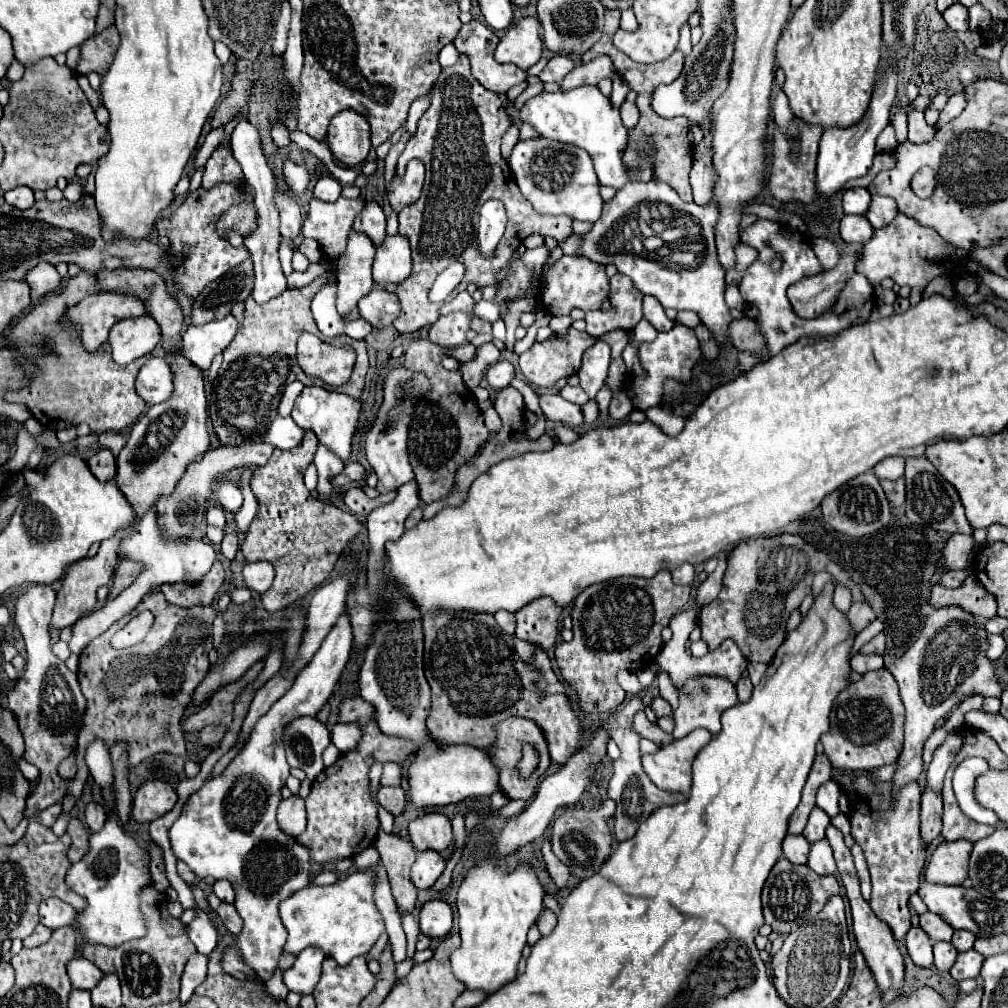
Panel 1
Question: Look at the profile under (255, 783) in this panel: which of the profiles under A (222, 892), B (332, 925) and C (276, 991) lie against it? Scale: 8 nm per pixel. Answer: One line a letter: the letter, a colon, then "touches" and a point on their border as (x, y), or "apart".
A: touches (232, 885)
B: touches (280, 916)
C: touches (271, 977)

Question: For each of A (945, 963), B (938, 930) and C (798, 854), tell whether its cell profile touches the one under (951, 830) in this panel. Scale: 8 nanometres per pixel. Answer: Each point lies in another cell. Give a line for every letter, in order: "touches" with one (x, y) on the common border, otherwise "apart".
A: apart
B: apart
C: apart

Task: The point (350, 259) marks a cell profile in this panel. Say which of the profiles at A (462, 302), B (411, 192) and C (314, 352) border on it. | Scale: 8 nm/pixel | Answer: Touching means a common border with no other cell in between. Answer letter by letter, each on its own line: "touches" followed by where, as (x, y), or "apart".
A: apart
B: apart
C: apart

